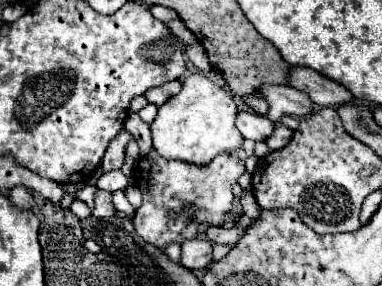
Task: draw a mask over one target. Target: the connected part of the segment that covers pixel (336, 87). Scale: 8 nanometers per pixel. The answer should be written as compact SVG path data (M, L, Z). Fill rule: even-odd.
M292 68L290 72L290 86L306 92L312 102L318 106L342 106L346 102L352 102L354 96L350 90L346 90L342 84L310 70L310 68Z

